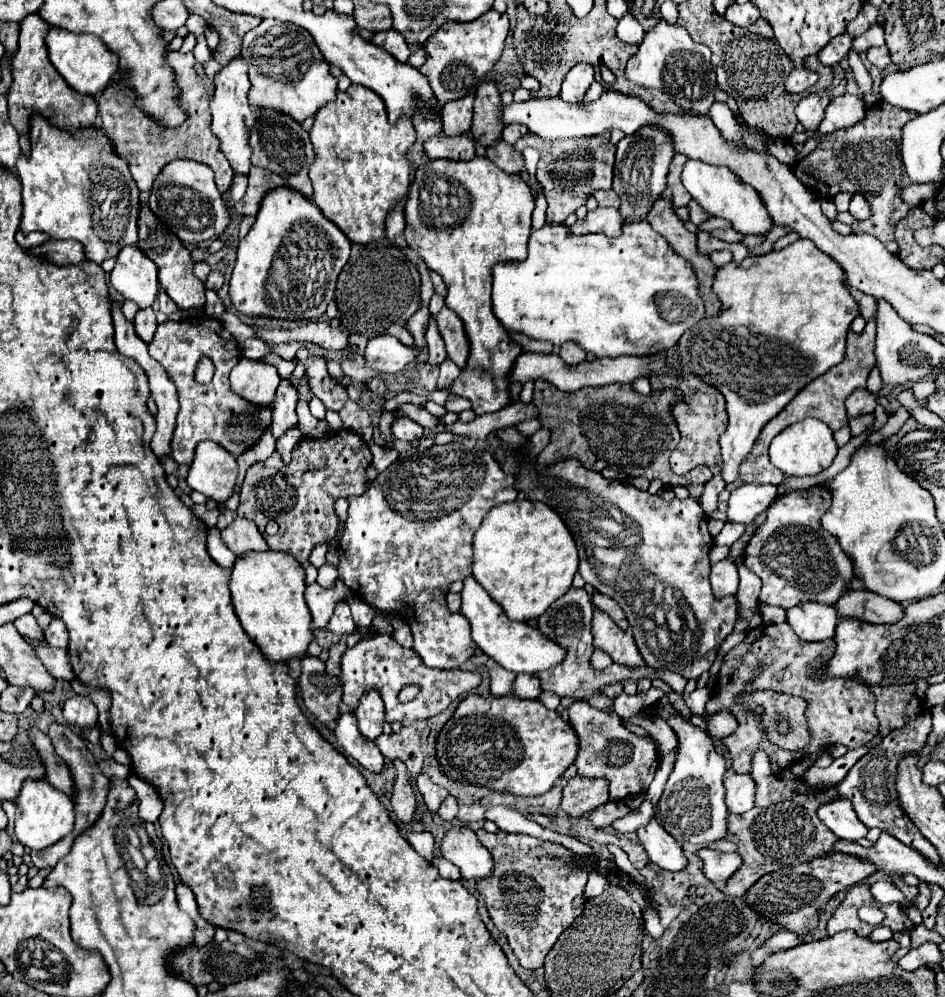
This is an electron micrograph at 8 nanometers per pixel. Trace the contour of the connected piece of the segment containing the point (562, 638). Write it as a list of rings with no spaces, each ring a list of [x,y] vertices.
[[[570,588],[560,600],[556,600],[548,612],[544,612],[544,616],[538,618],[538,630],[556,640],[560,646],[568,648],[568,656],[564,658],[562,664],[550,668],[548,672],[540,672],[536,674],[542,682],[542,690],[550,690],[556,692],[560,696],[574,696],[574,698],[588,698],[594,694],[600,694],[600,686],[606,686],[610,682],[620,682],[624,678],[628,680],[640,680],[644,676],[652,678],[652,676],[660,675],[660,670],[650,670],[648,666],[644,668],[628,668],[622,664],[610,664],[604,670],[592,670],[590,668],[590,654],[592,654],[592,632],[590,632],[590,622],[592,622],[592,602],[590,596],[586,594],[584,588]]]

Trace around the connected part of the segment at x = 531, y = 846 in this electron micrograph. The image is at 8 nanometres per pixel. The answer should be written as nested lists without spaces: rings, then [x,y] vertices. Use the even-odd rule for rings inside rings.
[[[480,828],[476,834],[494,858],[492,874],[478,880],[476,888],[484,896],[494,926],[508,938],[520,966],[526,970],[538,970],[558,936],[574,922],[576,916],[580,916],[584,908],[582,890],[588,874],[582,868],[570,868],[576,856],[560,844],[502,830],[486,832]]]

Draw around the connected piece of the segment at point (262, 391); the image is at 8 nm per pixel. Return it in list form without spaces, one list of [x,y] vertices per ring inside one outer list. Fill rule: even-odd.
[[[242,358],[230,372],[232,390],[254,404],[272,404],[280,380],[276,366],[262,360]]]

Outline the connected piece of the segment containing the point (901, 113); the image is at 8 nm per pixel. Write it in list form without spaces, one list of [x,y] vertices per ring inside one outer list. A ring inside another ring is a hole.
[[[878,102],[872,108],[868,108],[866,120],[852,128],[844,128],[834,134],[820,136],[818,146],[794,166],[794,174],[804,186],[816,190],[822,198],[834,198],[840,192],[850,194],[862,194],[870,202],[870,218],[862,222],[854,222],[854,232],[866,232],[876,236],[892,254],[898,254],[898,244],[894,238],[894,226],[898,220],[902,220],[910,206],[902,202],[900,192],[896,190],[896,184],[908,186],[910,180],[904,174],[902,166],[902,152],[900,152],[900,140],[902,140],[902,126],[916,118],[916,112],[908,112],[902,108],[896,108],[888,102]]]

